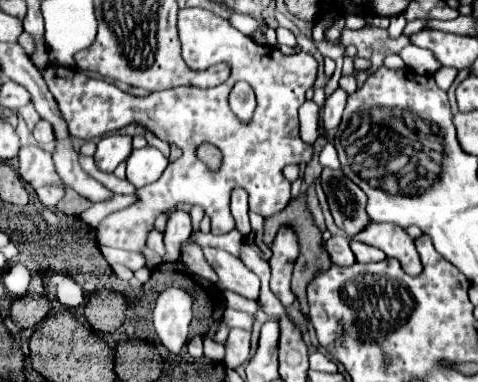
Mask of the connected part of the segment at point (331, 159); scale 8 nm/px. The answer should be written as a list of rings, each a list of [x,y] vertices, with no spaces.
[[[333,144],[323,146],[323,150],[319,154],[319,162],[321,162],[323,168],[331,168],[331,170],[337,170],[339,168],[339,158],[337,158],[337,152],[335,152]]]

